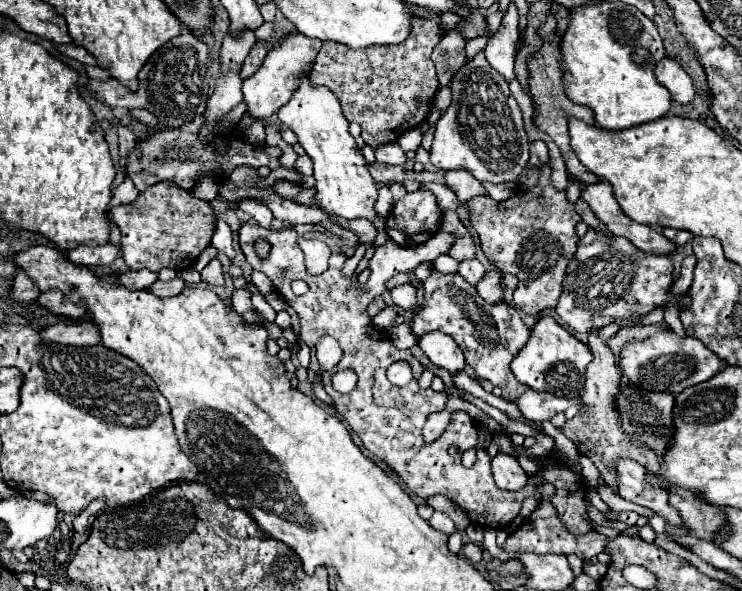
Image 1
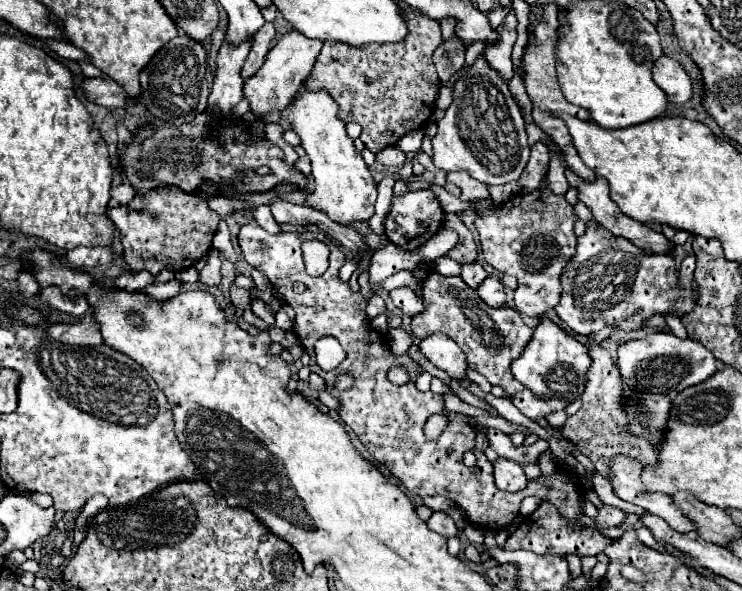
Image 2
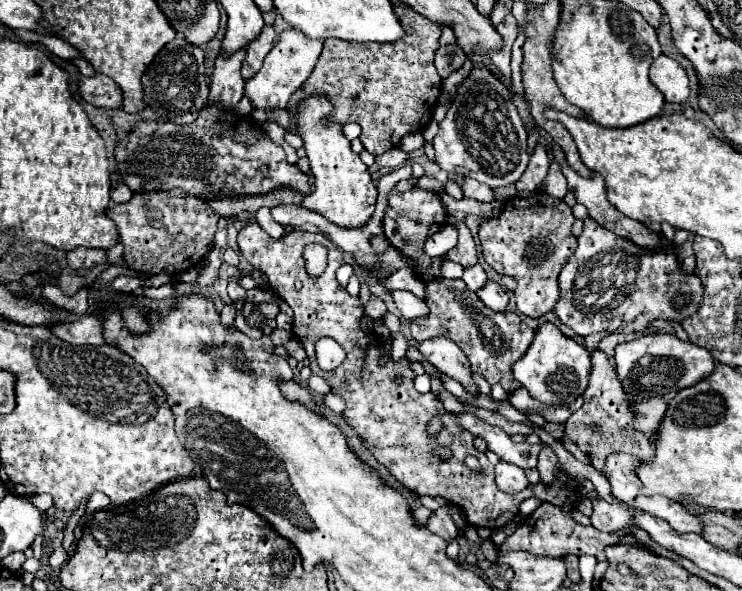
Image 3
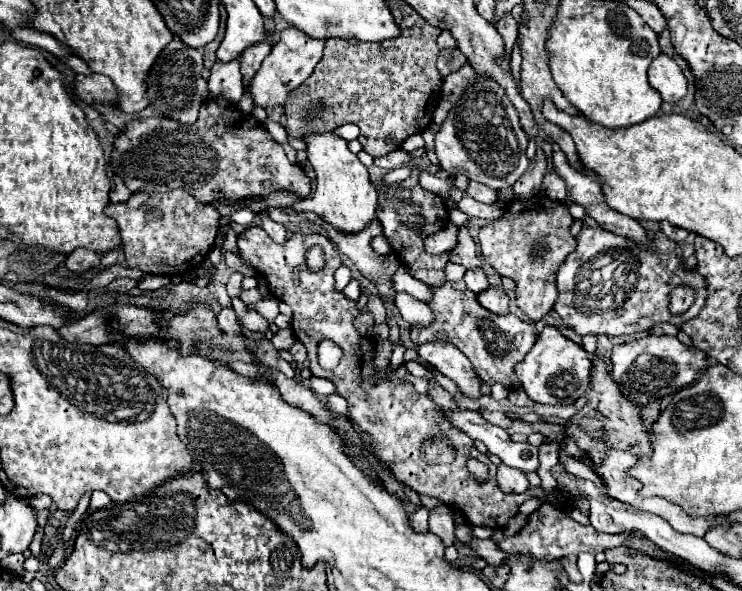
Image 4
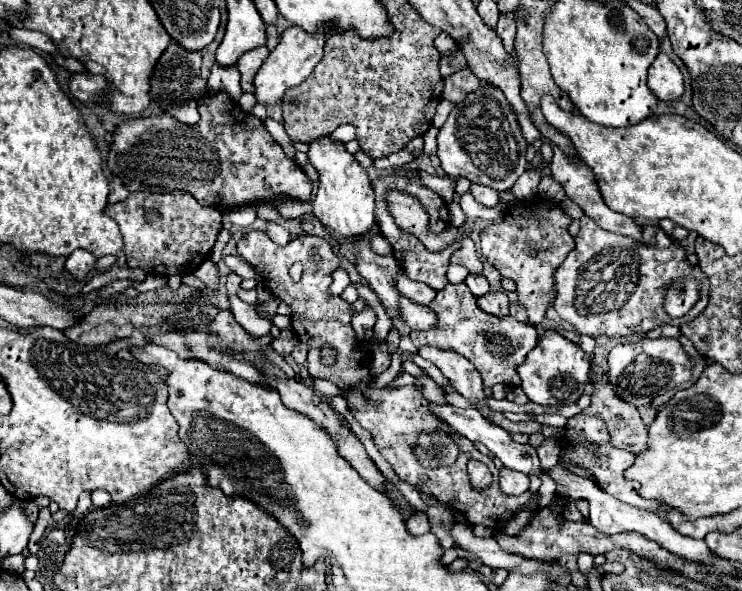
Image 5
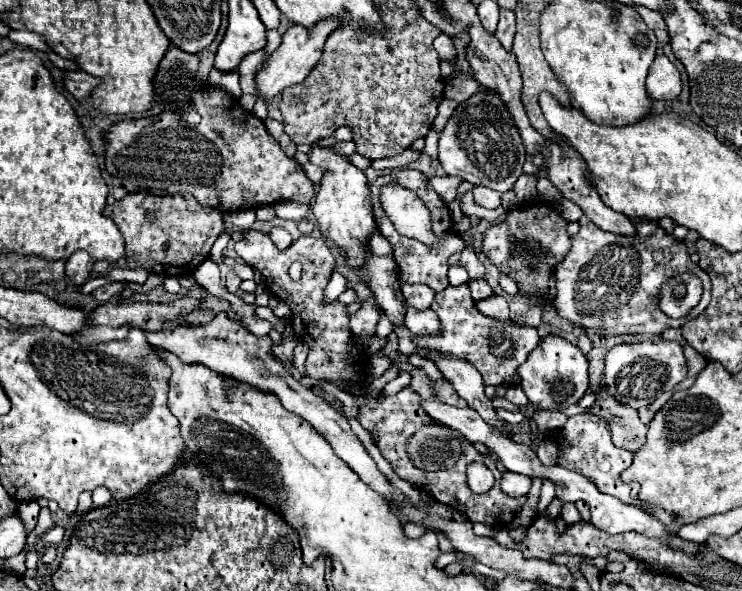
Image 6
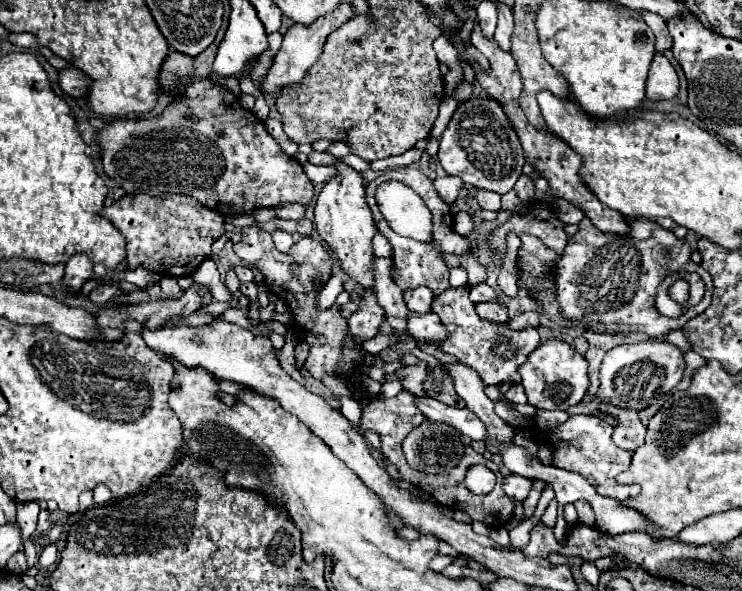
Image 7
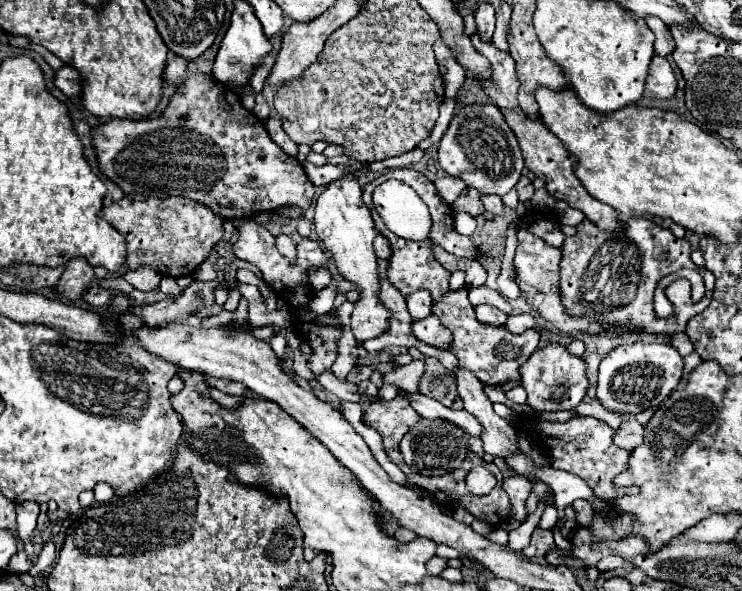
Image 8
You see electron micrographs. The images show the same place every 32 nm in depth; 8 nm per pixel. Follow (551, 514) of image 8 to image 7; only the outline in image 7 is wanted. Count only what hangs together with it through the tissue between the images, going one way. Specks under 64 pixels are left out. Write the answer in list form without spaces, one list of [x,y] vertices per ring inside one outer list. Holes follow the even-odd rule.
[[[554,499],[550,502],[543,516],[541,517],[541,521],[545,526],[548,527],[555,526],[558,515],[557,510],[558,510],[558,502],[556,502],[556,499]]]

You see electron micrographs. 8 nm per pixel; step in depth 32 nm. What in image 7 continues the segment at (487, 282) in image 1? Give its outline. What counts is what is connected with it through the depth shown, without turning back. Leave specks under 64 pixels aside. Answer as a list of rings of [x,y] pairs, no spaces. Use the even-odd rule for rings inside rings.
[[[496,302],[476,304],[476,314],[478,314],[482,320],[490,320],[490,322],[496,322],[496,324],[508,320],[508,310],[502,308],[502,306],[496,304]]]

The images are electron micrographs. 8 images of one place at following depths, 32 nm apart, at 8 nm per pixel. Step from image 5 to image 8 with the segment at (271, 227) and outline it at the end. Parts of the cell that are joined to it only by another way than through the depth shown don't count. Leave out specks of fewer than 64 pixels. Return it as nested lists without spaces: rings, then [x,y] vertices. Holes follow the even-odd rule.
[[[284,234],[276,236],[276,248],[280,250],[280,254],[284,258],[288,258],[290,264],[296,264],[296,246],[294,246],[294,242],[292,242],[290,236],[284,236]]]

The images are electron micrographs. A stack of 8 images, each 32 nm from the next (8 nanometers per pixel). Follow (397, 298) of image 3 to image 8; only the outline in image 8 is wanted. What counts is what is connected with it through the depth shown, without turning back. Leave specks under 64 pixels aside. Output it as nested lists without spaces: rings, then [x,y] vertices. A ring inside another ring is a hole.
[[[434,314],[424,320],[412,322],[412,330],[414,330],[416,338],[420,338],[422,342],[426,342],[438,350],[452,348],[452,332],[448,332],[448,328],[442,326],[442,322]]]

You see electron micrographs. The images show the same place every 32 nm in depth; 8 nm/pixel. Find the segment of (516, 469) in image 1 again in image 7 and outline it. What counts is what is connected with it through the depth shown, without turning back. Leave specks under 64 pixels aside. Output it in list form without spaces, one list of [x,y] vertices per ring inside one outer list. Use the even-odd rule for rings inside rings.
[[[508,474],[504,476],[502,480],[502,488],[504,492],[514,500],[514,518],[516,520],[522,520],[524,518],[524,508],[522,508],[522,502],[528,498],[528,492],[532,488],[532,480],[530,478],[524,478],[524,476],[518,476],[518,474]]]

